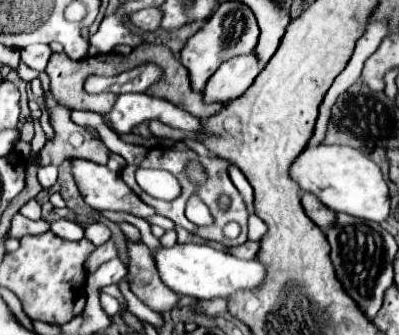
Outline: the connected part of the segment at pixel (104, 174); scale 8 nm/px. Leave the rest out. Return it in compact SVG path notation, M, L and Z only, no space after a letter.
M73 159L71 171L89 207L97 211L103 211L103 209L123 211L123 213L131 213L143 219L155 215L155 209L145 205L133 191L129 191L121 175L109 171L105 165Z

